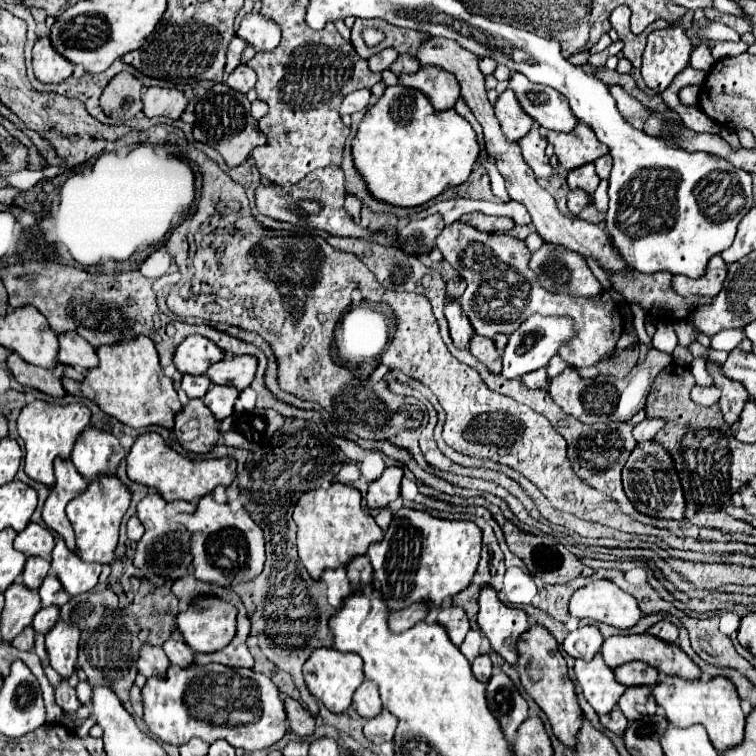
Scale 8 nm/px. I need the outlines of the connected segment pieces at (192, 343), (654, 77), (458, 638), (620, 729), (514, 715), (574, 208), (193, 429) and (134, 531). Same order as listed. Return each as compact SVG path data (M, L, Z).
M200 335L186 337L180 347L176 347L176 369L190 375L202 375L208 371L210 365L224 359L224 351L216 347L210 339L204 339Z
M680 25L652 31L648 35L642 63L642 77L648 87L664 91L672 79L688 65L692 49L694 45Z
M452 605L448 609L440 609L438 623L446 627L454 645L460 645L464 641L466 633L470 631L470 623L468 623L468 617L464 615L464 609L456 607L456 605Z
M614 707L608 715L602 715L600 721L602 721L602 725L604 725L606 729L614 731L616 735L622 735L622 733L626 731L626 727L628 727L628 719L624 717L624 713L622 713L618 707Z
M494 671L486 689L488 709L498 719L508 743L514 743L516 729L528 717L528 703L504 671Z
M580 189L568 193L568 209L570 209L574 215L578 215L586 205L590 205L590 195L588 195L588 193L584 193L584 191L580 191Z
M190 399L176 413L174 433L180 445L192 453L208 453L220 439L218 421L212 417L202 399Z
M136 515L128 519L126 529L128 529L128 539L130 539L130 541L140 541L140 537L144 535L144 527L142 527L140 519L136 519Z

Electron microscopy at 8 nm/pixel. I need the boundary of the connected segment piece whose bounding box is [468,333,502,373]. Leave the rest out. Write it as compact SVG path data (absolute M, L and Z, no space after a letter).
M474 333L468 347L470 347L470 351L472 351L492 373L500 373L500 369L502 369L502 359L500 359L500 353L498 353L498 349L496 349L494 339Z

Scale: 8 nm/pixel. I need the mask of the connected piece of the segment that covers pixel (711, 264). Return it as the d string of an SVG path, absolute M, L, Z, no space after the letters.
M714 255L708 261L708 271L700 279L688 279L686 275L672 275L672 287L676 287L678 295L716 295L722 289L726 277L726 263L720 255Z

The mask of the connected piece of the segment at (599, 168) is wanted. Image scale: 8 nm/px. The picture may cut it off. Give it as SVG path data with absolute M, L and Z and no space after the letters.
M604 155L600 159L596 159L596 173L600 179L606 179L610 175L610 169L612 169L612 157L610 155Z

